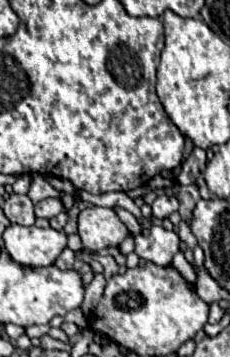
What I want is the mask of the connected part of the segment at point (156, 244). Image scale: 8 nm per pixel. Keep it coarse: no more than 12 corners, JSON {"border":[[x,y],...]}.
{"border":[[151,224],[149,237],[135,235],[135,253],[171,265],[179,235]]}

